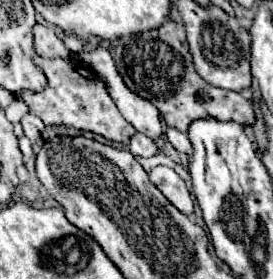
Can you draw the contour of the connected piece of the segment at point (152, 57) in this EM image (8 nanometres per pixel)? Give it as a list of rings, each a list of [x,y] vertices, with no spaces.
[[[165,21],[159,29],[121,37],[113,49],[113,59],[125,85],[139,97],[149,99],[153,105],[157,105],[161,117],[169,127],[185,133],[189,123],[201,117],[237,121],[241,125],[251,125],[255,121],[253,107],[247,99],[241,97],[241,93],[213,87],[193,69],[183,23]]]

